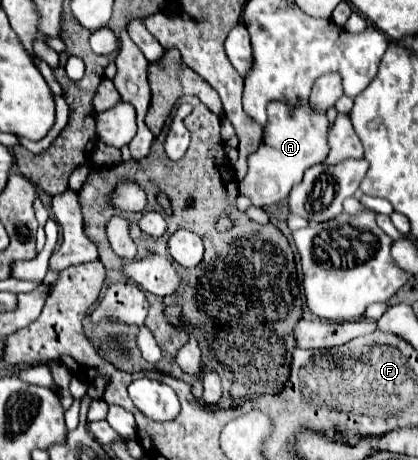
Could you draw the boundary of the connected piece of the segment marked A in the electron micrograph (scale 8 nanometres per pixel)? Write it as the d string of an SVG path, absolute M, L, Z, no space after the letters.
M271 102L267 106L269 122L265 126L263 144L257 152L249 154L249 170L239 182L239 194L247 196L257 208L279 206L291 192L293 186L301 184L307 168L325 160L327 146L327 118L325 114L313 116L309 106L291 108L283 102Z

